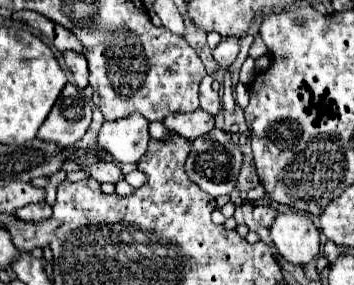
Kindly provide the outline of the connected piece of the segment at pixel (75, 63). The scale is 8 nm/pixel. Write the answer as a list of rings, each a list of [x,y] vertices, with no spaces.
[[[63,52],[63,60],[65,60],[65,66],[71,70],[77,86],[85,88],[89,84],[87,82],[87,60],[85,60],[85,56],[79,52]]]

